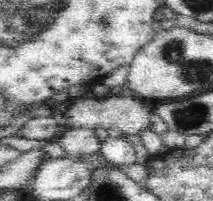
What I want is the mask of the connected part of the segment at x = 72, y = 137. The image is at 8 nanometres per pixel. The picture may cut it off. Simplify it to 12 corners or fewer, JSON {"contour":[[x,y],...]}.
{"contour":[[69,130],[56,141],[66,158],[98,154],[94,130]]}

